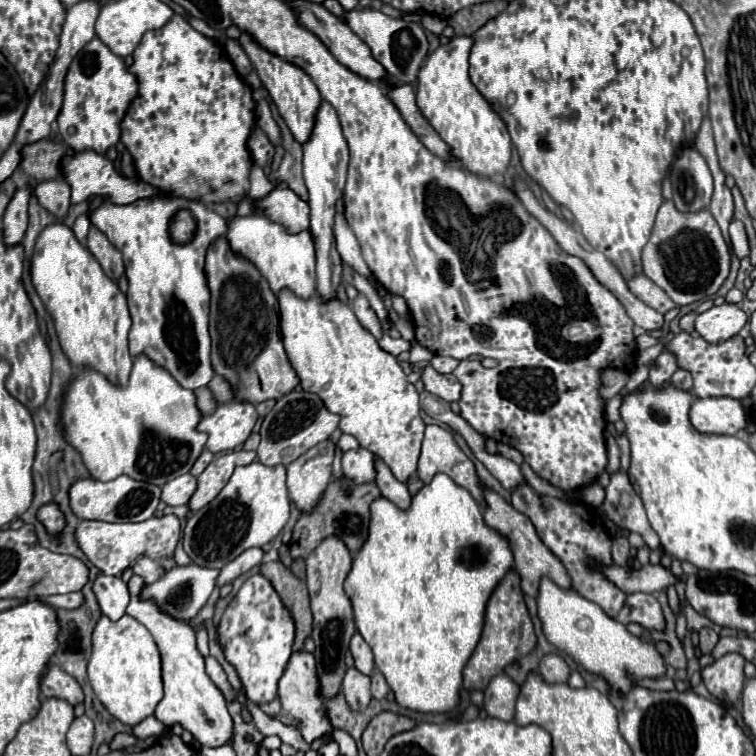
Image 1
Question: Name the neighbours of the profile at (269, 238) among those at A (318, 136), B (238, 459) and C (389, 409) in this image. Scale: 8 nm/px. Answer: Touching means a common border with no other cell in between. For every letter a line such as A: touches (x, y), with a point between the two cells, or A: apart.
A: touches (315, 259)
B: apart
C: touches (294, 293)

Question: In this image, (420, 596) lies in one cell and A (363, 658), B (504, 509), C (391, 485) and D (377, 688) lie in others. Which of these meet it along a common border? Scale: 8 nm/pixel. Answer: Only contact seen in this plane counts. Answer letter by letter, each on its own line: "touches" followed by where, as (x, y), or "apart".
A: touches (368, 646)
B: touches (500, 534)
C: touches (396, 504)
D: touches (384, 678)

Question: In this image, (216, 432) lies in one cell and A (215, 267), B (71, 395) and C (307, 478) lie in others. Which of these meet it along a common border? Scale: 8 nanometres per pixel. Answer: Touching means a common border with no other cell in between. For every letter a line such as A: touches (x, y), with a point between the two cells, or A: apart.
A: touches (246, 401)
B: touches (202, 431)
C: apart

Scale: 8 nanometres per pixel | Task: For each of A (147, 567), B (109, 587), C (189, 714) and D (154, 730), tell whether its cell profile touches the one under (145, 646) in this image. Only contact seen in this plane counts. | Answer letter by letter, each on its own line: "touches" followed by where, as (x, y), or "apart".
A: apart
B: touches (111, 618)
C: touches (159, 655)
D: touches (142, 719)

